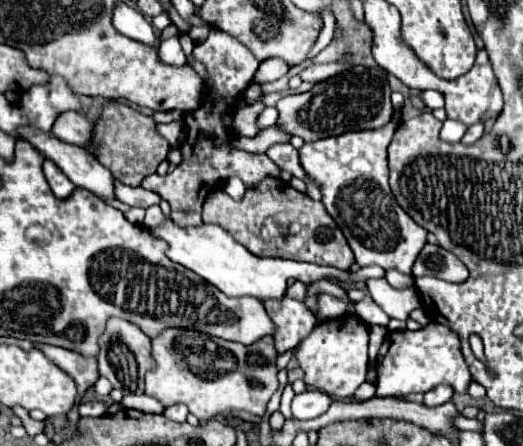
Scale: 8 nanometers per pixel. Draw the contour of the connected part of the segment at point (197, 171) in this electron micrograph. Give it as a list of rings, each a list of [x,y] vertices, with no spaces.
[[[217,28],[210,29],[207,40],[197,42],[193,48],[193,58],[201,62],[209,74],[209,80],[203,80],[203,88],[207,92],[203,104],[191,112],[185,112],[183,122],[187,128],[185,142],[181,146],[181,164],[165,175],[151,174],[143,180],[145,190],[157,192],[171,206],[171,220],[181,224],[181,228],[201,224],[201,206],[209,194],[209,188],[221,186],[231,176],[243,180],[247,188],[255,188],[255,184],[263,182],[267,176],[281,178],[281,170],[269,156],[257,156],[239,148],[233,148],[233,132],[223,124],[223,116],[237,108],[237,100],[253,82],[259,62],[255,56],[232,36]]]

